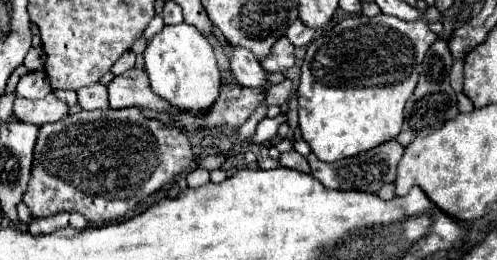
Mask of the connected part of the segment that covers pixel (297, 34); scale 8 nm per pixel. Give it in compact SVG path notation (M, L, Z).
M296 20L294 24L290 24L290 28L286 32L286 38L294 46L308 46L314 40L314 36L316 36L316 32L312 28L304 26L300 20Z

